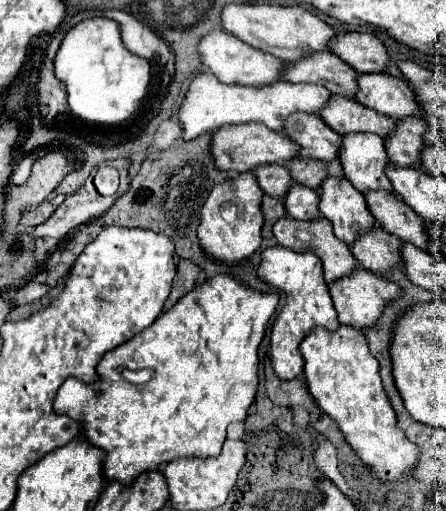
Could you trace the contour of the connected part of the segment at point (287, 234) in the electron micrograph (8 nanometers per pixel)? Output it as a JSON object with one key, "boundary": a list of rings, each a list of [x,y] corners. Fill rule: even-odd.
{"boundary":[[[285,216],[285,218],[279,218],[275,224],[273,224],[273,236],[277,238],[277,242],[285,248],[291,248],[291,250],[297,250],[297,252],[313,252],[315,256],[321,258],[323,262],[323,276],[325,276],[325,282],[333,282],[345,274],[349,274],[357,260],[355,256],[351,254],[351,248],[337,240],[337,236],[333,234],[333,228],[329,224],[329,220],[325,218],[317,218],[317,220],[309,220],[309,222],[301,222],[301,220],[293,220],[291,216]]]}

